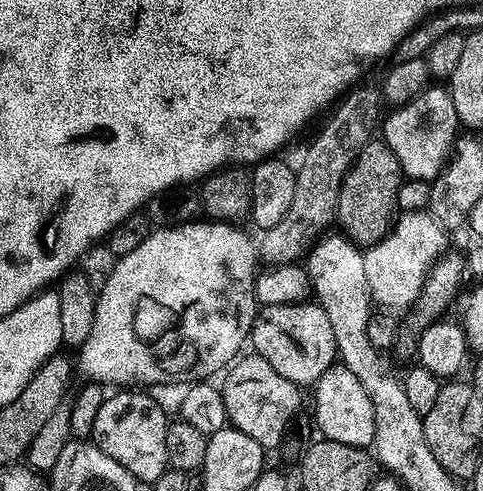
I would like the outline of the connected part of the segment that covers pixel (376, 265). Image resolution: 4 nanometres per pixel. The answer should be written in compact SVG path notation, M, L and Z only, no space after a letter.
M427 210L403 212L389 234L376 246L367 248L363 255L364 275L368 282L371 302L384 309L400 309L417 302L430 268L445 252L448 235L445 228Z

